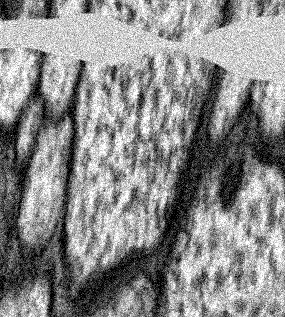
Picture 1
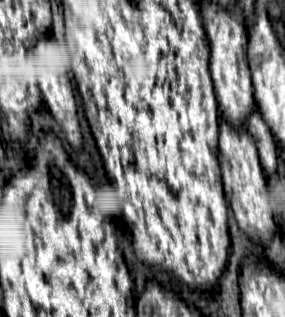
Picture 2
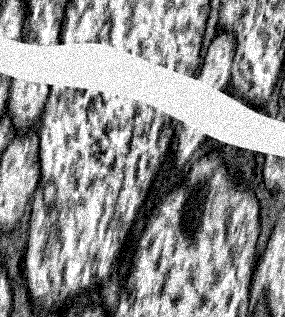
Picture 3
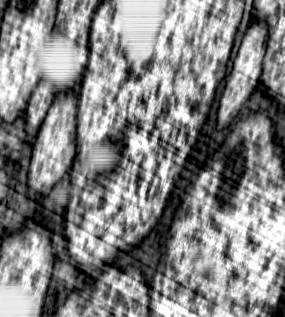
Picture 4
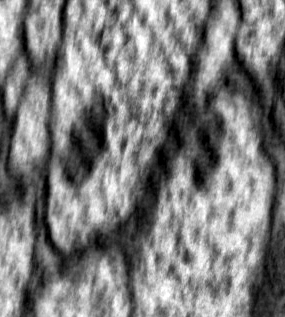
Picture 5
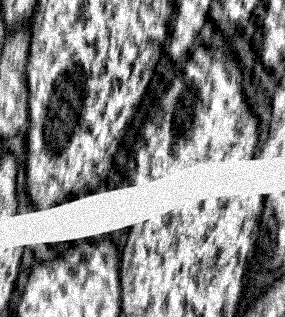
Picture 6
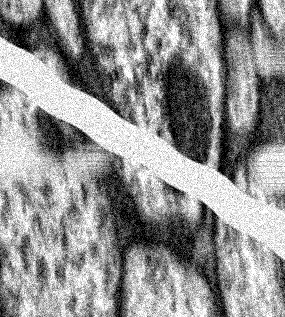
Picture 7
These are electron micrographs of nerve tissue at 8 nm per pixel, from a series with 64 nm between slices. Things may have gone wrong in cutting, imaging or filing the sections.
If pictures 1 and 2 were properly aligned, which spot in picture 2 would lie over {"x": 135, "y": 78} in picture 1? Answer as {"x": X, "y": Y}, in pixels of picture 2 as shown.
{"x": 155, "y": 90}

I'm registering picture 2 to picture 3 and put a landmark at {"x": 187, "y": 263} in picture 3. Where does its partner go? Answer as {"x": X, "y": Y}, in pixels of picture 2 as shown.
{"x": 67, "y": 241}

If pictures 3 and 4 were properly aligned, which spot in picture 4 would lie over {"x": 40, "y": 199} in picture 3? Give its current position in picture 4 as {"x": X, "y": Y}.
{"x": 78, "y": 178}

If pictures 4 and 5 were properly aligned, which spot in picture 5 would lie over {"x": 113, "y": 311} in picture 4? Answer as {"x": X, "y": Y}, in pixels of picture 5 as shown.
{"x": 98, "y": 299}

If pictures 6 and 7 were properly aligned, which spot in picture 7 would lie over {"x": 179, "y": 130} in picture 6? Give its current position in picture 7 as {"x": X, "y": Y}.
{"x": 54, "y": 157}

